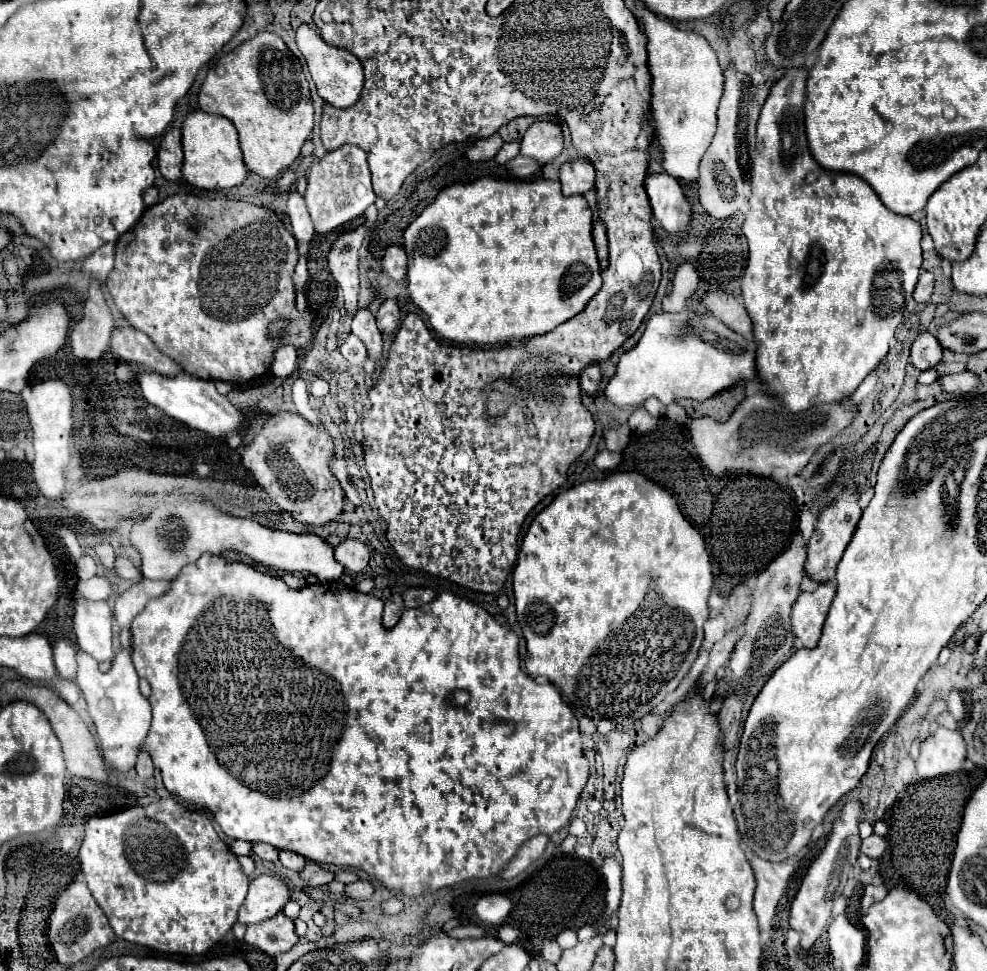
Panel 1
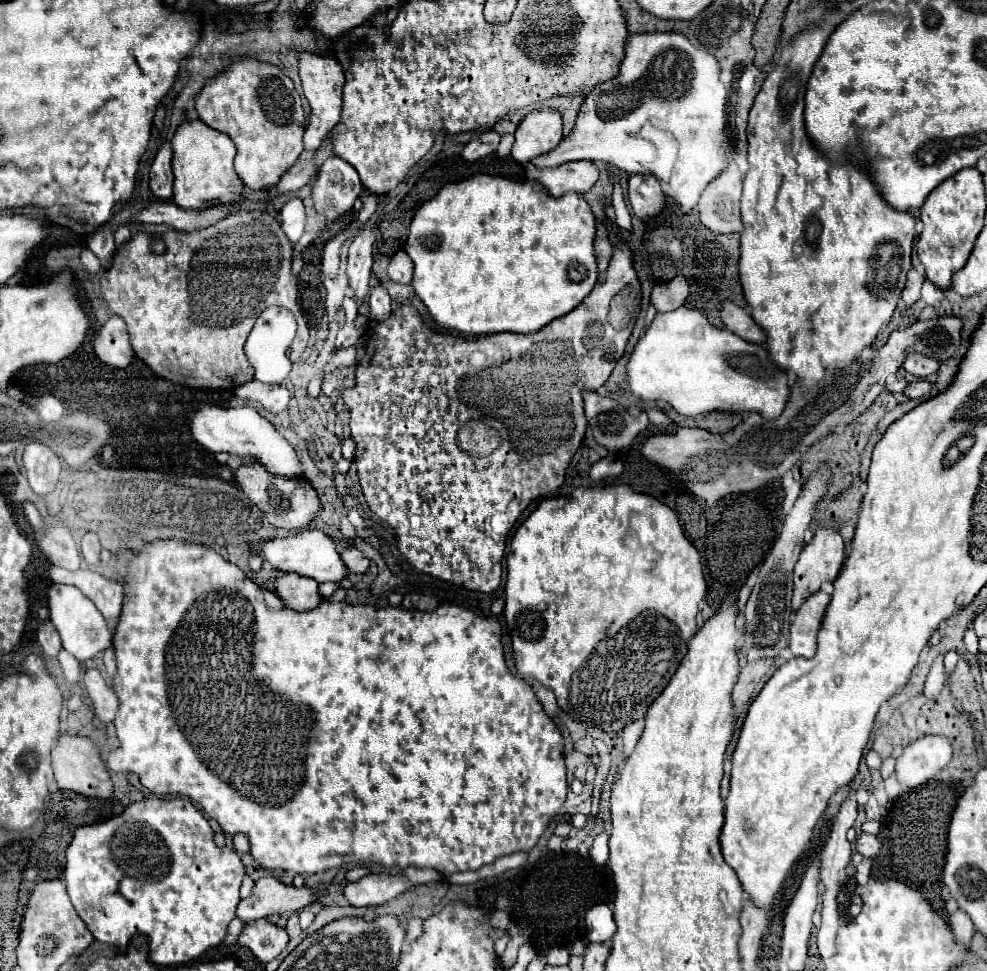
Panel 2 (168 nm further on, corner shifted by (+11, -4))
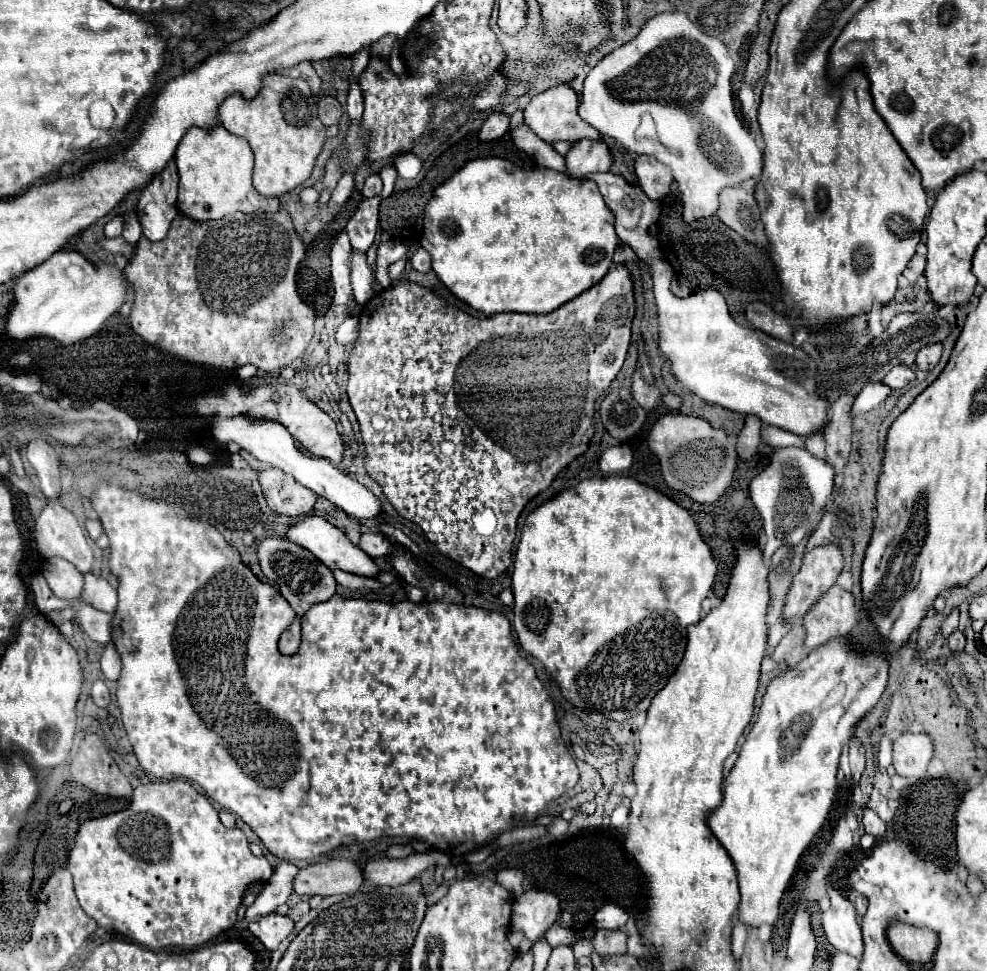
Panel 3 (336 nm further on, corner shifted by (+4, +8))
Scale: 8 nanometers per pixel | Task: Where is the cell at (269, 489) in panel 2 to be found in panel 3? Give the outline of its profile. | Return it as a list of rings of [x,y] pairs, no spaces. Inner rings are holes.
[[[259,471],[259,483],[267,499],[267,505],[281,515],[305,517],[311,513],[317,501],[317,495],[313,491],[299,485],[293,477],[289,477],[283,471]]]

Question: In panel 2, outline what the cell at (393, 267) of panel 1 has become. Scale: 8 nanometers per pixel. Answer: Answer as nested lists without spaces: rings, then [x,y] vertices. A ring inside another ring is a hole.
[[[398,251],[388,265],[388,277],[396,283],[410,283],[412,281],[412,273],[414,273],[414,263],[412,259],[404,253]]]

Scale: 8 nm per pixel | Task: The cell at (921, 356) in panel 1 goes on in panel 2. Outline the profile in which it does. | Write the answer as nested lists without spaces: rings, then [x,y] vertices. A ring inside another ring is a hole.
[[[908,355],[906,357],[906,363],[904,363],[904,369],[910,375],[920,377],[920,379],[936,373],[938,367],[940,367],[940,363],[934,361],[934,359],[930,359],[930,357],[926,357],[926,355]]]

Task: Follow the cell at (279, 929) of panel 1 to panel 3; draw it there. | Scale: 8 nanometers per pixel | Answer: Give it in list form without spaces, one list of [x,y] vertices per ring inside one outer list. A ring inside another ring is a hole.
[[[269,913],[249,923],[249,931],[267,947],[277,949],[279,943],[293,931],[293,921],[279,913]]]

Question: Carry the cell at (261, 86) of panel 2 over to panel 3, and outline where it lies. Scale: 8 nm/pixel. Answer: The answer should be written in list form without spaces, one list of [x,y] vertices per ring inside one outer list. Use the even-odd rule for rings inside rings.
[[[265,75],[261,91],[253,99],[243,99],[241,93],[229,95],[219,105],[219,121],[225,129],[229,129],[235,135],[241,135],[249,141],[253,153],[255,153],[255,169],[253,169],[253,185],[261,195],[279,197],[287,191],[293,191],[297,185],[301,185],[313,169],[313,163],[317,155],[323,149],[325,143],[325,127],[317,119],[317,105],[311,95],[311,89],[305,81],[295,81],[285,75]]]

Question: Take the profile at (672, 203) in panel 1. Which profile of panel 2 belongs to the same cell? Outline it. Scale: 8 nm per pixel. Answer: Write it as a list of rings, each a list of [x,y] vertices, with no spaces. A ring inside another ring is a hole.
[[[632,175],[628,181],[628,199],[640,219],[656,217],[664,207],[664,193],[654,175]]]

